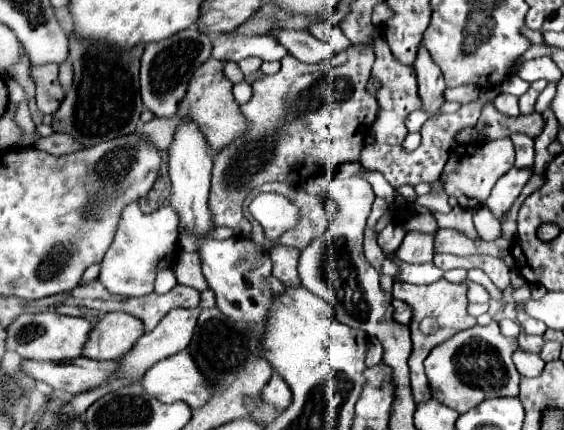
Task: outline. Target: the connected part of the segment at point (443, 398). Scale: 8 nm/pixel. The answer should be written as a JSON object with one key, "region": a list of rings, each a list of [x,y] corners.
{"region":[[[496,321],[486,327],[474,325],[452,335],[444,343],[436,345],[424,361],[432,397],[458,413],[474,409],[488,397],[518,397],[520,373],[512,361],[512,353],[516,349],[518,339],[504,337]]]}

